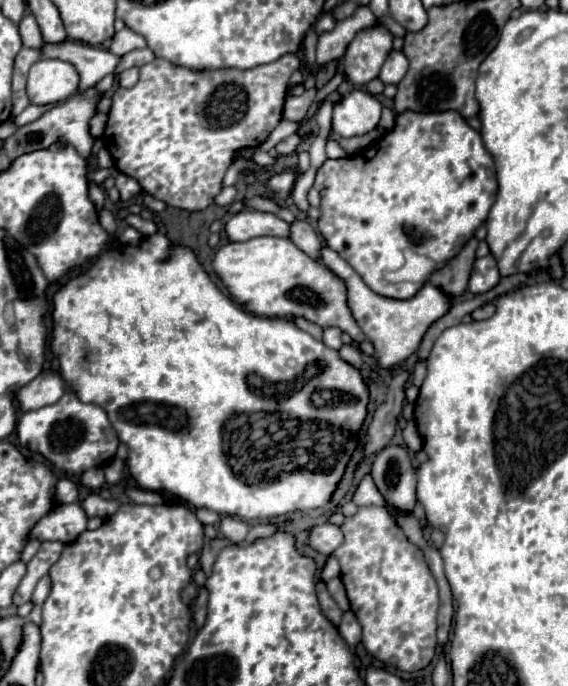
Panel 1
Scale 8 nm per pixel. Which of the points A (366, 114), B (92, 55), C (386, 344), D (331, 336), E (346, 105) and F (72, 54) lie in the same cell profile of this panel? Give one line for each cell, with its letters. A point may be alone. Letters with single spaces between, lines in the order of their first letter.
A E
B F
C
D

